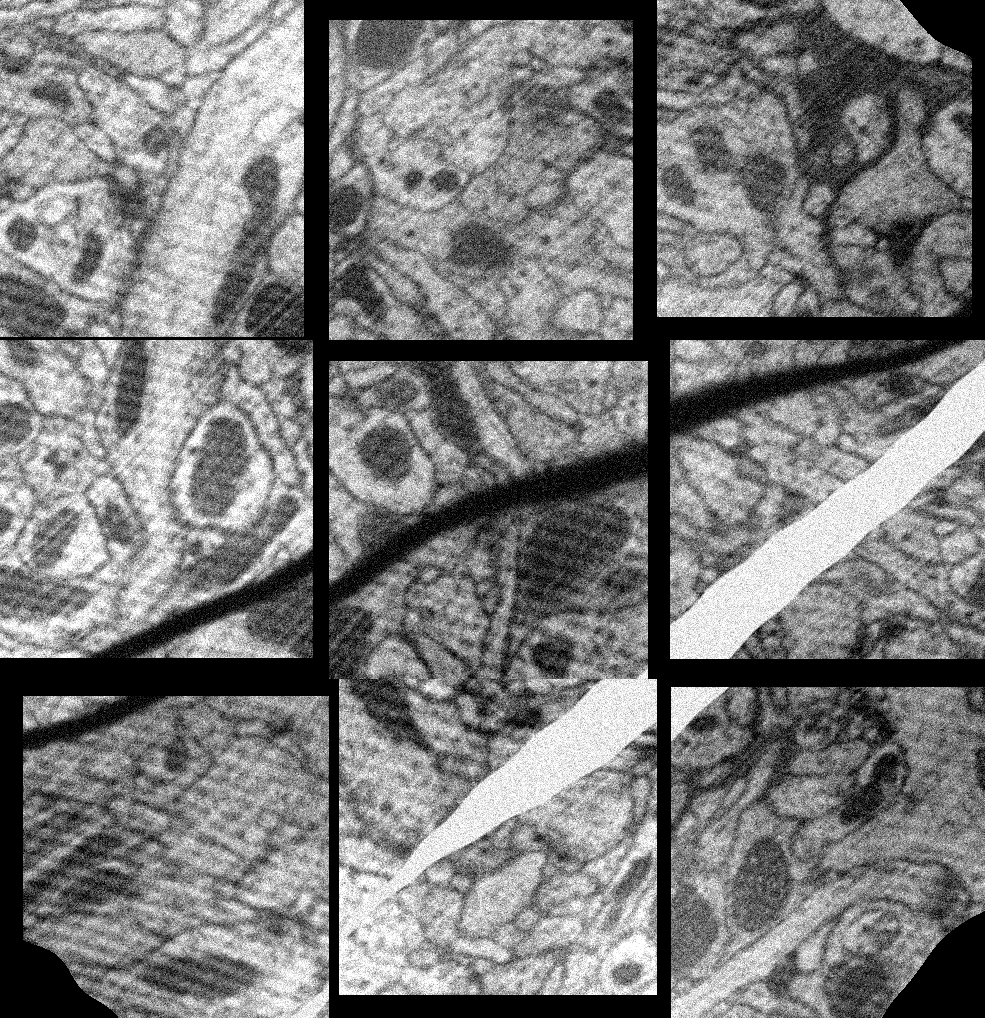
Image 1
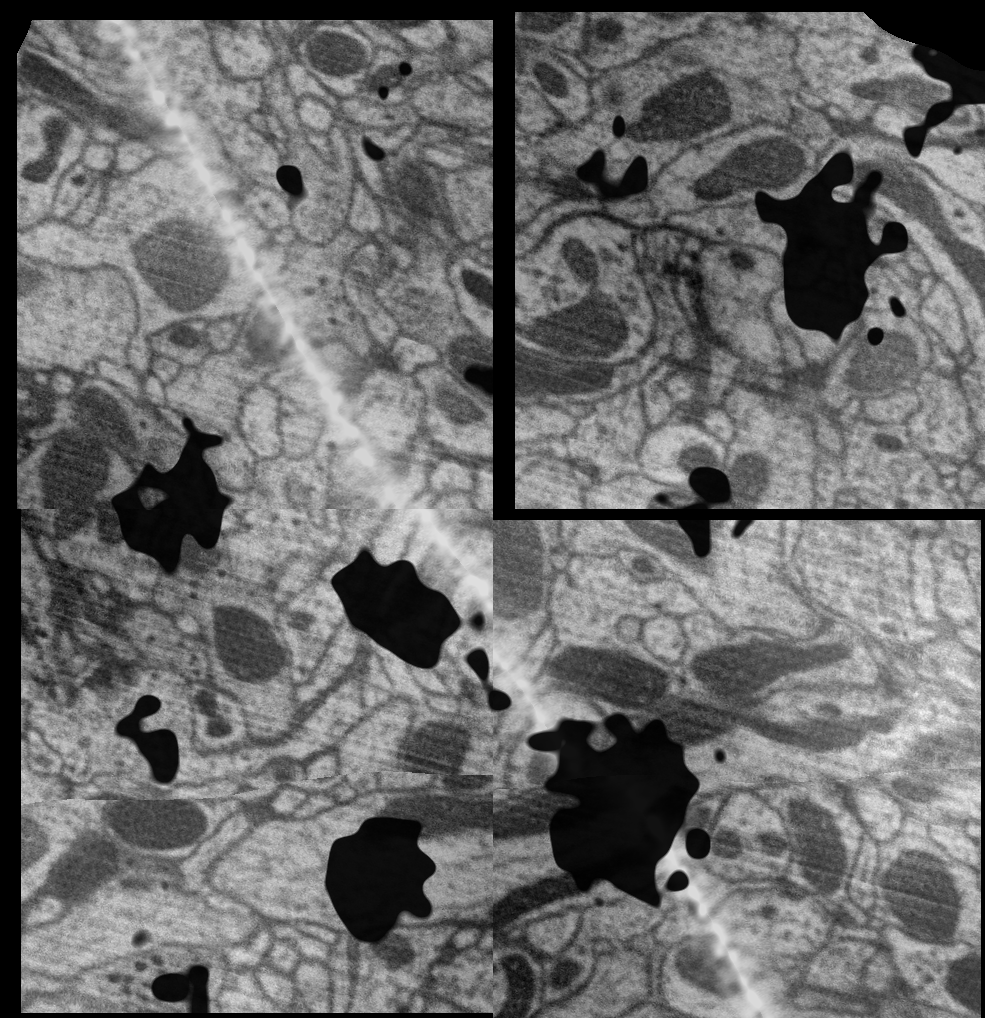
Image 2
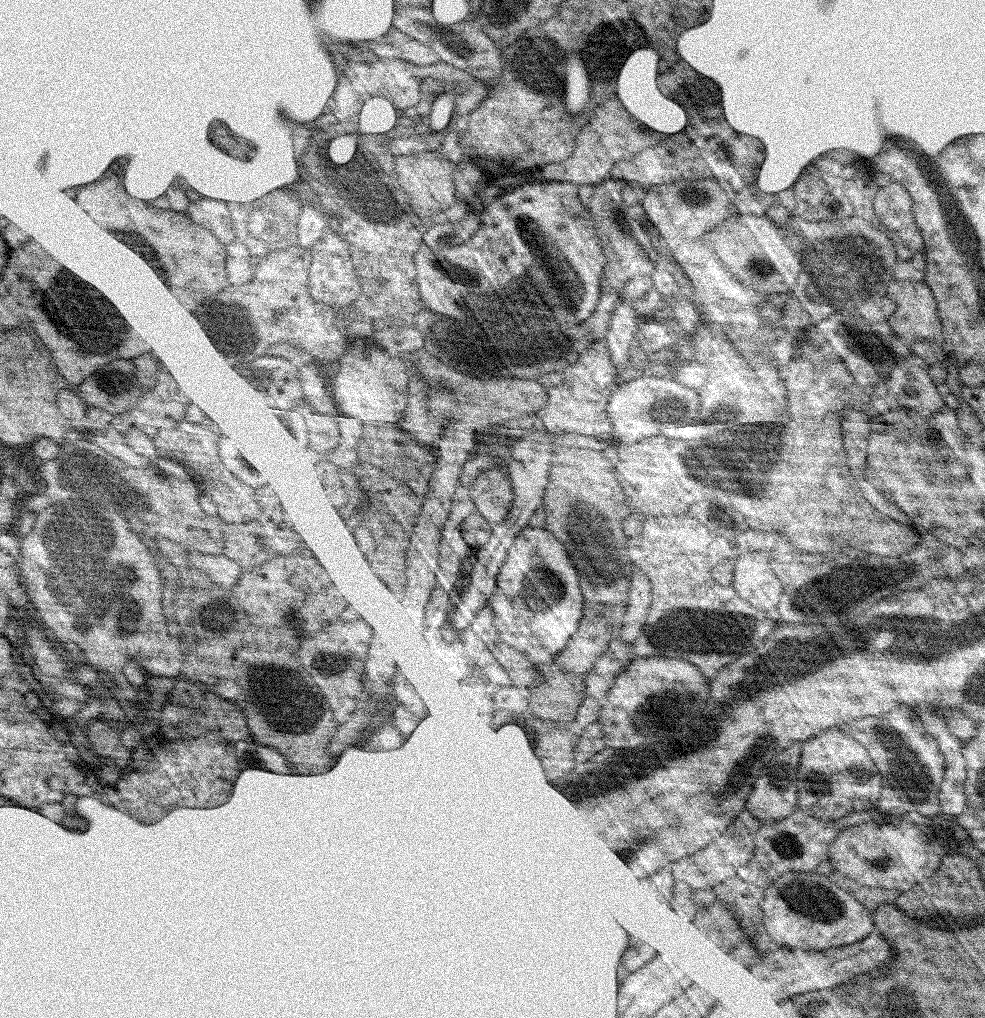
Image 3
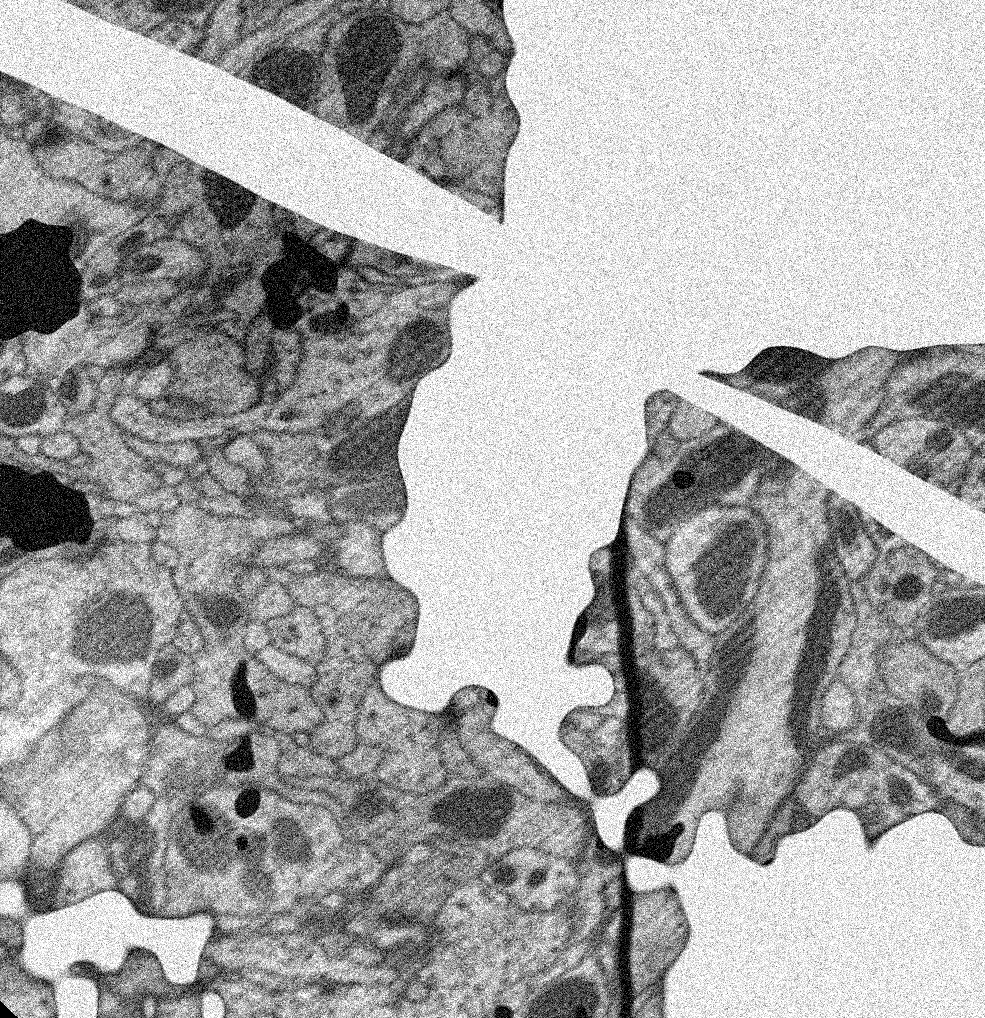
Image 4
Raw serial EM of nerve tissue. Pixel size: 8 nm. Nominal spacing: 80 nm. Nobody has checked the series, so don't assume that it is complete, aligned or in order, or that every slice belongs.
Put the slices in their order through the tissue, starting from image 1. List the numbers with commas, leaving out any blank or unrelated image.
1, 4, 2, 3

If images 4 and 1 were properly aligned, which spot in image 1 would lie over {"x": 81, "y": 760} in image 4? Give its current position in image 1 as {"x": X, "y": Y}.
{"x": 883, "y": 231}

